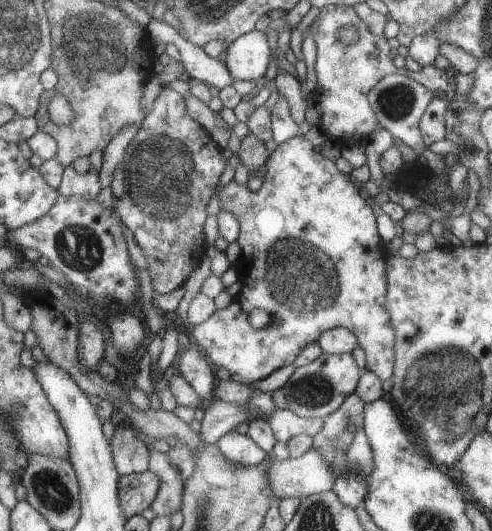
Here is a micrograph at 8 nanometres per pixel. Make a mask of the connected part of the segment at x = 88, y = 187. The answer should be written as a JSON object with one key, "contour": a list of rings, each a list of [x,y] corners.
{"contour":[[[70,164],[63,168],[63,176],[57,192],[62,198],[79,197],[84,201],[94,201],[100,192],[98,172],[90,166],[86,174],[78,174]]]}

